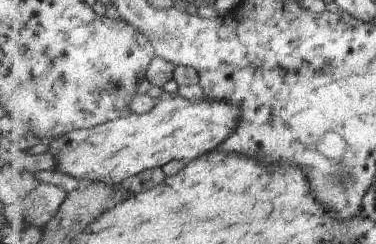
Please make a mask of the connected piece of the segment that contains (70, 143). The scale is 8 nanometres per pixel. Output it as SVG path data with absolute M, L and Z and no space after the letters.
M173 93L167 99L157 101L156 106L149 113L123 115L121 118L109 120L106 124L91 129L72 131L51 140L43 151L53 156L56 171L67 176L77 180L86 179L91 184L107 182L113 185L124 185L131 177L135 177L137 173L145 169L162 168L173 160L183 160L188 163L213 151L229 137L241 117L242 112L234 104L214 102L205 97L186 99Z

